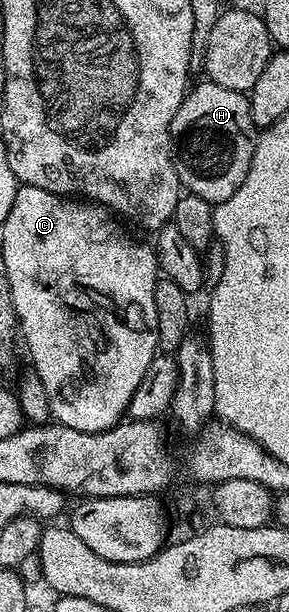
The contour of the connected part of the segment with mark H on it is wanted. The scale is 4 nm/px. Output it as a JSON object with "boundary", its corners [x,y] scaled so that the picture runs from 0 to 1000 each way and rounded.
{"boundary":[[[730,132],[702,134],[682,142],[675,137],[640,154],[581,216],[595,221],[626,307],[647,317],[682,319],[744,335],[810,322],[824,302],[851,296],[893,209],[865,191],[862,157],[848,150],[768,145],[768,139]]]}

